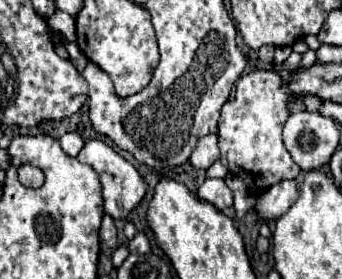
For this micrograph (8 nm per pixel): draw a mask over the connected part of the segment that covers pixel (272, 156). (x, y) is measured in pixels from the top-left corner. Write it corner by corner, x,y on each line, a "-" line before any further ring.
263,69
249,71
237,81
235,97
227,101
221,109
221,121
219,121
221,163
231,173
239,175
253,193
261,193
283,179
295,179
301,173
301,167
291,159
281,139
283,123
289,117
287,109
289,101
299,99
309,111
319,111
323,103
319,97
313,97
309,93
293,97
285,81
287,79
283,79
277,71
263,71

